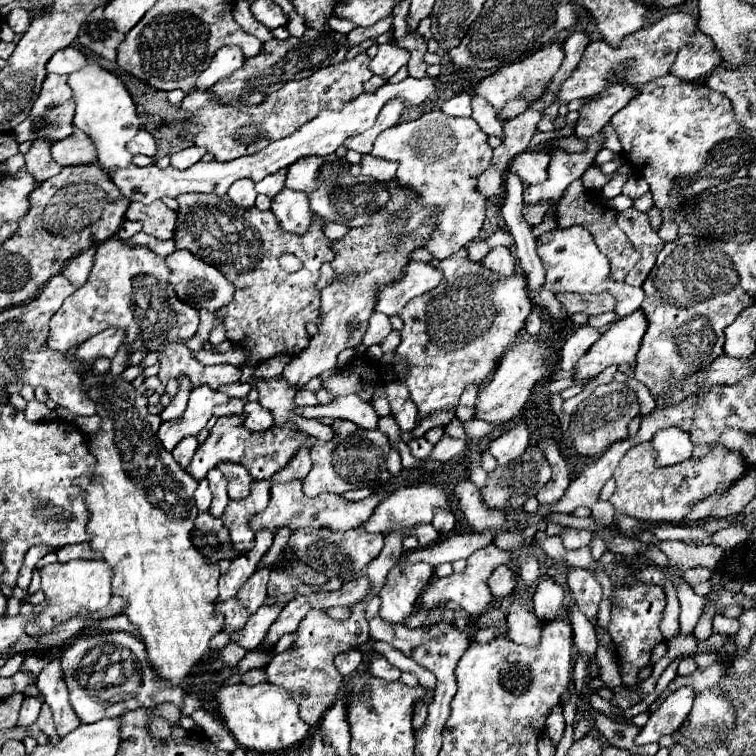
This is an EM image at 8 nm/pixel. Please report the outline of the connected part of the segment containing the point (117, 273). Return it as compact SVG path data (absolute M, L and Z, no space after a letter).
M103 241L97 247L95 253L95 265L91 269L91 275L87 279L87 283L83 287L79 287L71 297L67 297L61 305L61 309L51 317L51 333L49 333L49 349L59 351L59 353L67 353L71 347L81 345L83 341L87 341L89 337L101 333L107 327L115 327L121 329L123 335L123 347L131 349L133 353L139 349L147 349L149 353L159 353L159 381L161 385L167 385L169 379L181 379L187 377L191 381L191 389L199 387L199 385L209 385L213 391L217 391L221 385L231 385L237 383L241 377L241 369L235 365L203 365L193 357L193 351L189 347L185 347L181 341L189 339L195 335L197 325L199 325L199 313L197 309L189 307L187 303L183 303L175 291L173 285L169 283L169 275L171 271L165 265L165 259L159 257L157 253L153 253L147 247L127 247L123 241Z

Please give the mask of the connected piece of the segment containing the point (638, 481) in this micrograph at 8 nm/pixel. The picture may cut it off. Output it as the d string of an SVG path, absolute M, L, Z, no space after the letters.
M645 441L631 447L619 461L613 473L617 487L609 499L615 507L613 523L617 523L621 515L637 517L643 521L679 523L695 503L715 491L729 489L745 471L743 457L723 449L721 445L713 447L711 453L703 459L687 459L673 467L653 467L653 455L655 451L651 449L651 443Z

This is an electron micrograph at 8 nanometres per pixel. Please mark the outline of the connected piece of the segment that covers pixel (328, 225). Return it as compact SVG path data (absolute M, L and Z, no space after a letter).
M325 221L323 225L325 225L323 231L325 231L325 237L327 237L327 239L339 239L339 237L343 237L343 235L349 231L349 227L347 227L347 225L341 225L341 223Z

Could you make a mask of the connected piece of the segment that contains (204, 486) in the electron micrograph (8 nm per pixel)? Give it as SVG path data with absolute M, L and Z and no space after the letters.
M203 479L195 491L195 501L197 501L197 509L199 511L207 511L209 503L211 503L211 489L209 489L209 481Z

